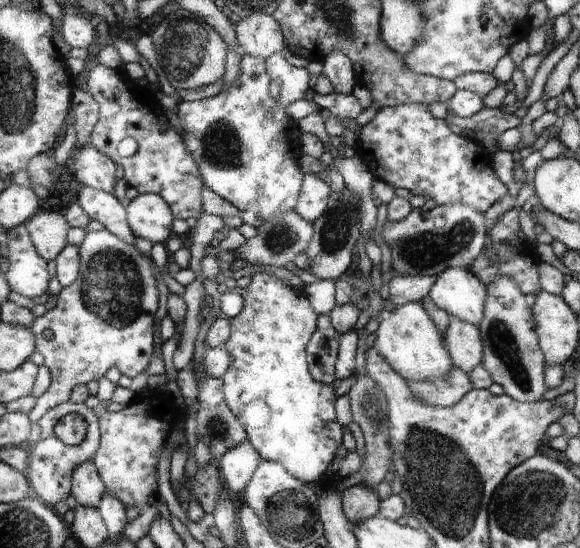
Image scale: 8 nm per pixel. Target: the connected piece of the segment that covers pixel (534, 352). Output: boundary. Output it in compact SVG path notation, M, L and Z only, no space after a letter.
M506 274L496 276L484 288L484 312L477 325L482 339L480 368L490 374L493 383L500 384L504 395L524 403L541 401L547 391L544 378L546 360L540 350L537 326L534 326L532 310L525 301L526 296L518 288L518 284Z

